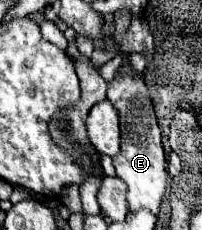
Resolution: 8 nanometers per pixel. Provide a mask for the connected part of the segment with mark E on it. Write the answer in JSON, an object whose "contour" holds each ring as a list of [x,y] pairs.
{"contour":[[[124,58],[112,82],[108,82],[106,98],[118,110],[120,116],[120,132],[122,132],[122,150],[114,156],[116,174],[128,184],[128,206],[130,210],[148,208],[154,214],[160,210],[162,196],[166,192],[166,156],[160,140],[160,128],[154,116],[152,100],[148,94],[148,86],[144,82],[144,74],[128,68],[130,60]]]}

